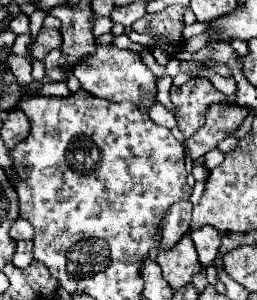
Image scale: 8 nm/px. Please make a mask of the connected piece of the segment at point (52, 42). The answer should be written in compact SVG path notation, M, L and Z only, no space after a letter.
M43 28L41 30L41 34L39 34L39 38L37 38L37 42L35 42L35 46L33 46L33 58L37 58L37 60L43 60L51 50L59 50L61 48L61 32L59 30L47 30L47 28Z

